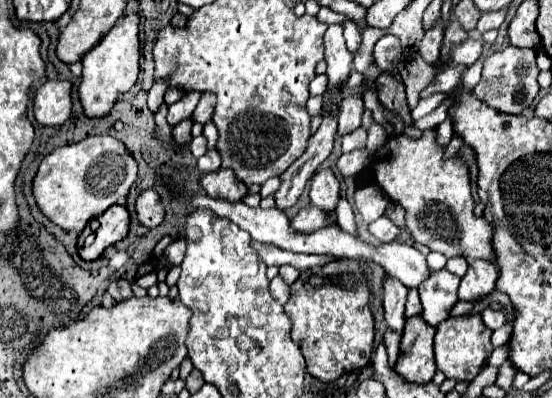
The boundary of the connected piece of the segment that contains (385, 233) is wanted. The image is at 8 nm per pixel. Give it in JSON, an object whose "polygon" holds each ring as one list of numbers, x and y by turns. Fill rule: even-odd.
{"polygon":[[380,217,374,223,370,223,370,233,380,241,380,243,390,243,398,237,400,229,388,219,388,217]]}

